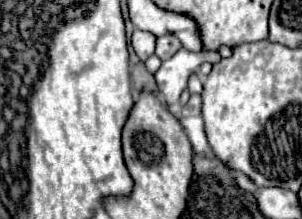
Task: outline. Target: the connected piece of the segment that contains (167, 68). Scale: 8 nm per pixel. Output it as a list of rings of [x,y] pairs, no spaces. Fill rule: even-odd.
[[[179,49],[171,59],[163,61],[159,71],[155,73],[157,89],[167,103],[177,103],[179,95],[187,89],[187,79],[191,73],[199,69],[201,63],[211,61],[217,63],[222,57],[218,51],[193,52]]]

